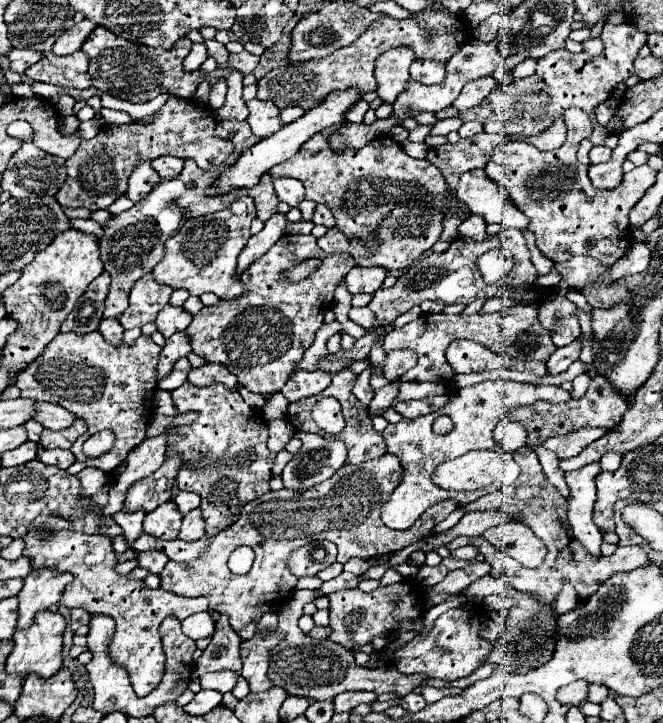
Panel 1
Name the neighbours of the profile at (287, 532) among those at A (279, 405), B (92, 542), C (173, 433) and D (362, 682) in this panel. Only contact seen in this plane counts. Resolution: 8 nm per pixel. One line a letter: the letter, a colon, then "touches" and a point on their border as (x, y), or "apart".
A: apart
B: touches (187, 596)
C: touches (239, 515)
D: touches (286, 599)

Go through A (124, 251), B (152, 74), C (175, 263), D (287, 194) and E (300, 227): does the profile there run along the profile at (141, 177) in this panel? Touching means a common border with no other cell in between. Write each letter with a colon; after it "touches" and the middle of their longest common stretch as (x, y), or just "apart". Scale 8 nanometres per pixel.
A: touches (148, 192)
B: apart
C: apart
D: apart
E: apart

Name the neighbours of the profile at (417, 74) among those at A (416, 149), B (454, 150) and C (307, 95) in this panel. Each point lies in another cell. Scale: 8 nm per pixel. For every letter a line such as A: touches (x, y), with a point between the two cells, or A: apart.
A: apart
B: apart
C: touches (431, 60)

